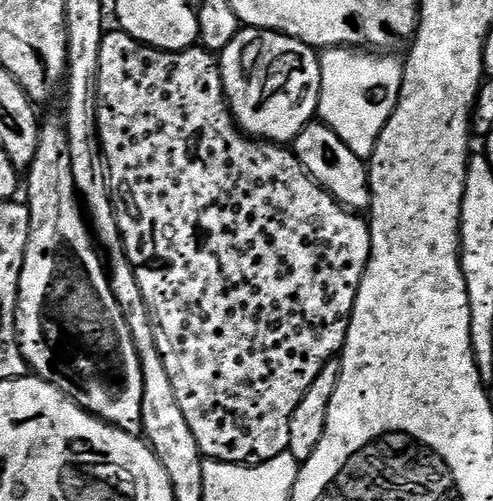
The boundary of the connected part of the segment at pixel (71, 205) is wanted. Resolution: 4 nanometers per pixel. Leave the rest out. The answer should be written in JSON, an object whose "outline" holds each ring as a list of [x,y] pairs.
{"outline":[[[45,123],[41,127],[38,154],[26,172],[26,188],[27,184],[30,234],[26,242],[26,258],[20,275],[16,307],[16,336],[20,339],[20,352],[35,375],[57,384],[75,404],[82,406],[92,416],[121,428],[123,432],[139,433],[142,428],[144,375],[138,350],[134,346],[124,311],[114,298],[109,273],[102,263],[89,221],[82,211],[74,170],[70,166],[68,133],[61,125],[59,128],[56,124]]]}

